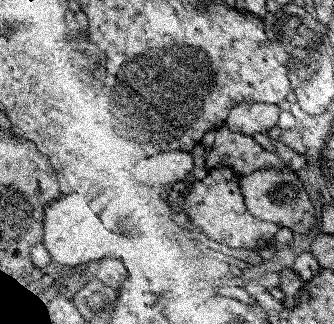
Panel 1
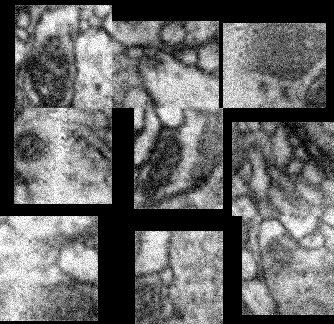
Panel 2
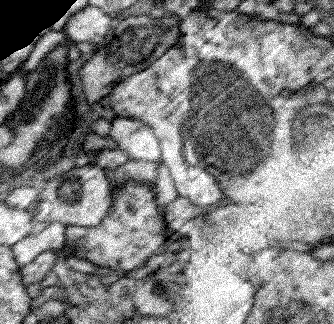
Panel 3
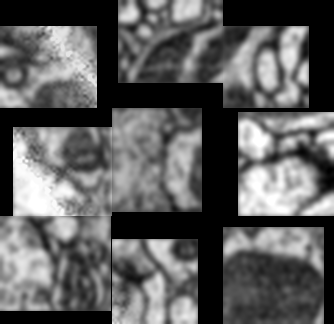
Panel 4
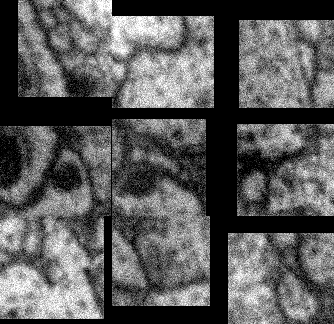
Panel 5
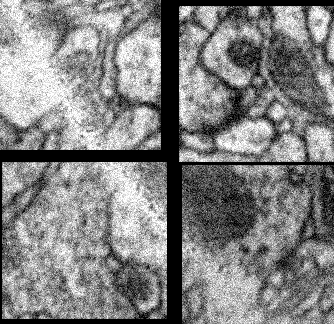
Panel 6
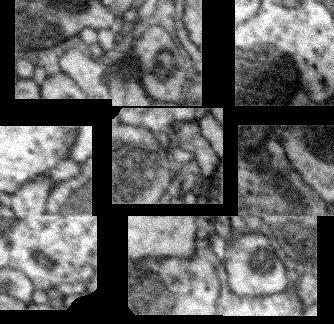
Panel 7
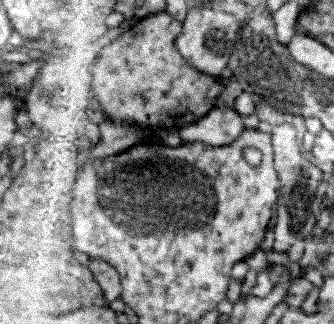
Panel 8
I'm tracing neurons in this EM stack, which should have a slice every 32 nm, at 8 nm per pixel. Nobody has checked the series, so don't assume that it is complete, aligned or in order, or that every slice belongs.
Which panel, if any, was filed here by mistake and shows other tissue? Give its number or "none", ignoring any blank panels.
5

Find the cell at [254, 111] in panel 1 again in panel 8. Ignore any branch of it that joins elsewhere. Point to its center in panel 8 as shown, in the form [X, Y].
[221, 127]

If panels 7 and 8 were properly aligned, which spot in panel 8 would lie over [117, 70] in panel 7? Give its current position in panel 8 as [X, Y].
[18, 68]

